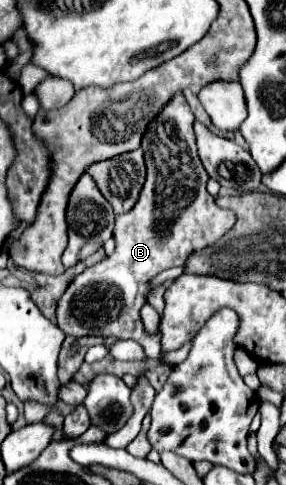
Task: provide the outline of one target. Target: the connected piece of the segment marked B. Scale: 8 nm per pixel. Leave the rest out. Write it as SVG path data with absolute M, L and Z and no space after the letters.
M176 94L164 106L164 110L158 114L158 118L148 126L148 130L142 138L142 150L144 150L144 160L146 160L146 168L148 168L146 184L140 192L136 206L130 212L116 216L116 224L114 224L116 250L114 250L114 254L104 258L96 266L84 270L80 276L76 276L58 302L58 310L56 310L58 328L66 336L74 336L74 338L114 336L120 340L136 340L144 346L144 342L148 342L148 338L152 338L152 336L144 334L144 324L140 318L140 308L150 294L148 282L162 270L168 270L174 266L184 266L186 258L192 252L212 246L220 236L224 236L234 226L234 222L236 222L234 212L218 208L214 202L214 196L210 196L206 192L208 174L196 152L192 124L194 124L194 114L190 112L184 96Z

